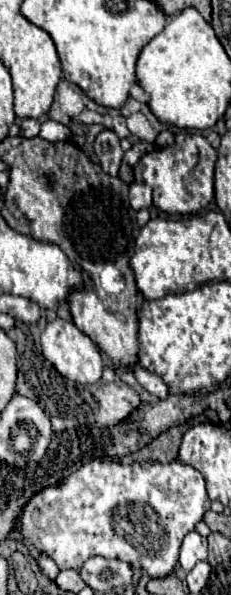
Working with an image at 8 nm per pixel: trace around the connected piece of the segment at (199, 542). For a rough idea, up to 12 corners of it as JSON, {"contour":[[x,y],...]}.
{"contour":[[190,531],[180,547],[180,565],[190,571],[208,555],[208,541]]}

